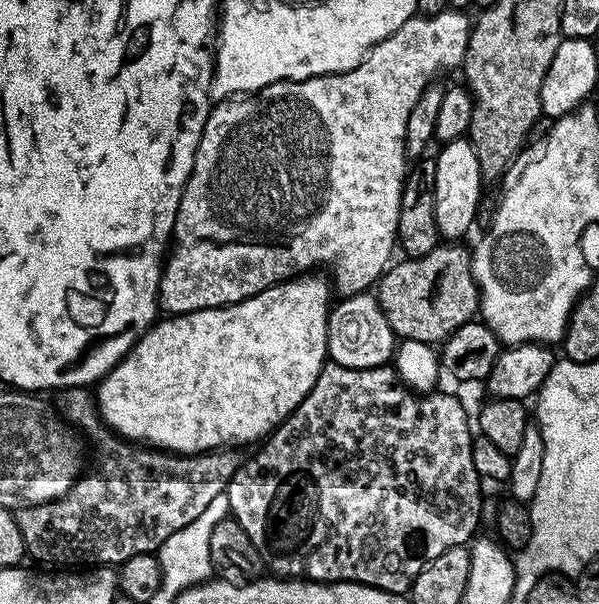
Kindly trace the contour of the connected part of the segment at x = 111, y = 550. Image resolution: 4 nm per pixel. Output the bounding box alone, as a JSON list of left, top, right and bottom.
[16,388,239,567]

